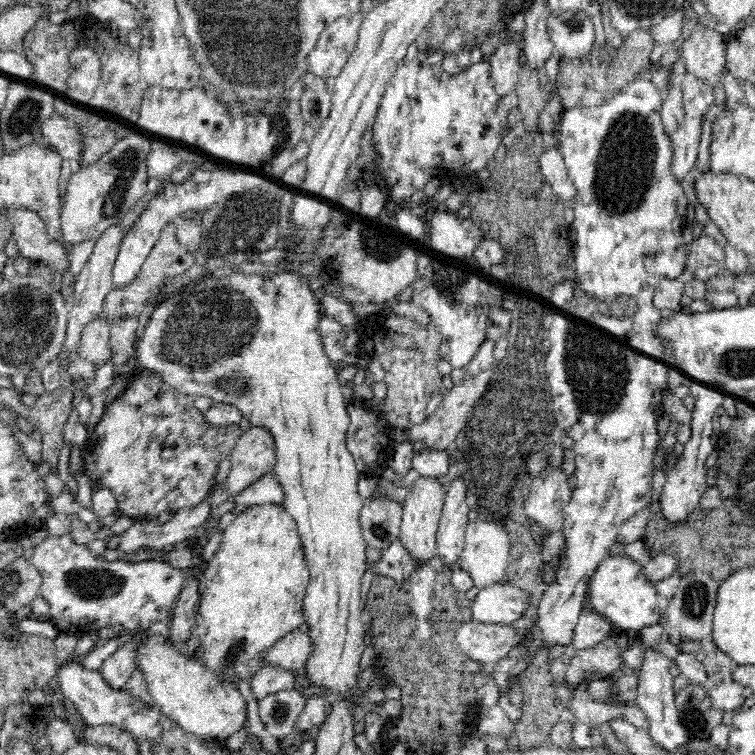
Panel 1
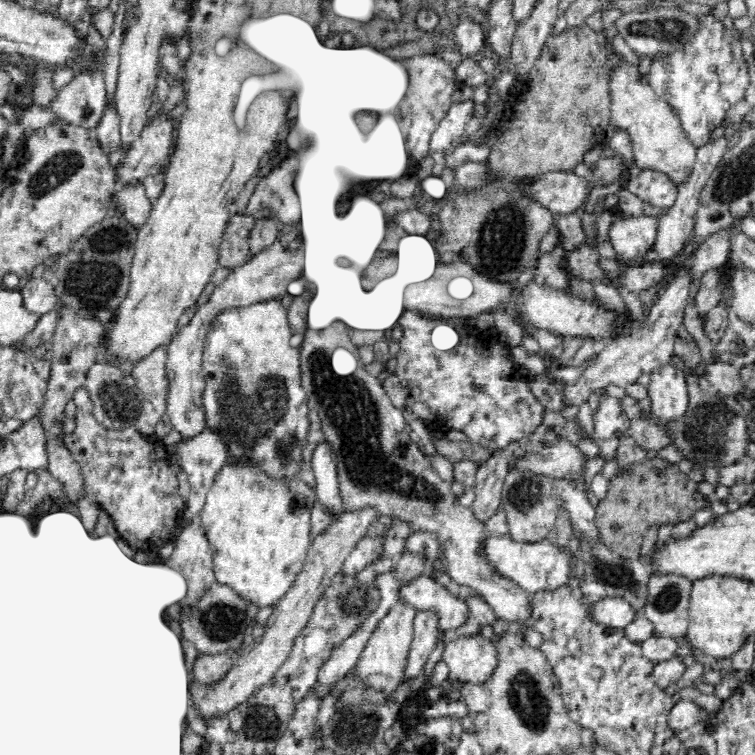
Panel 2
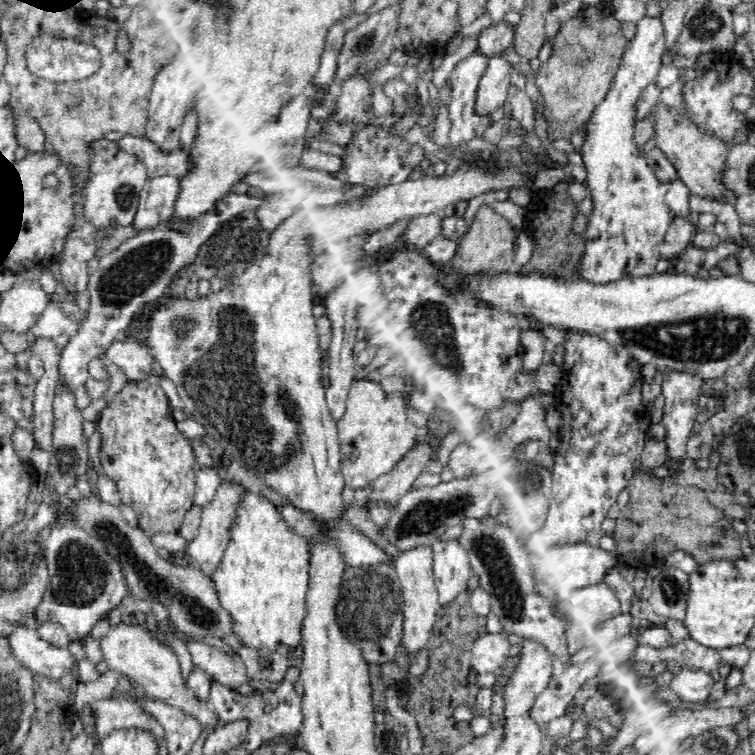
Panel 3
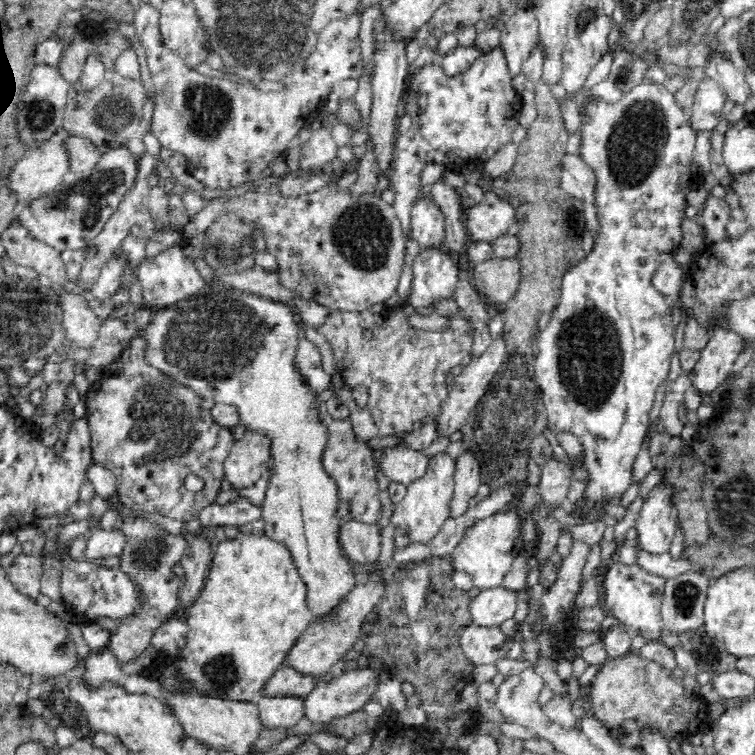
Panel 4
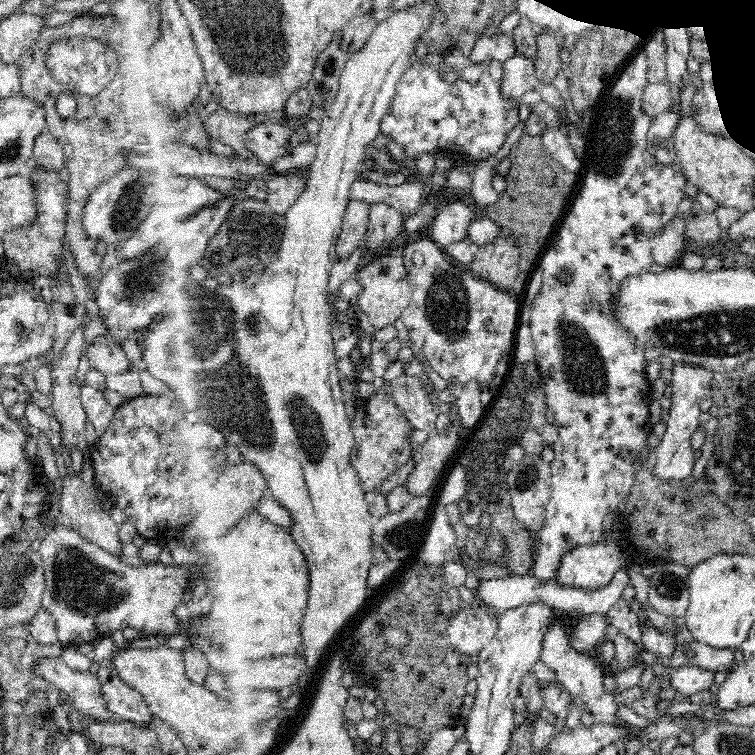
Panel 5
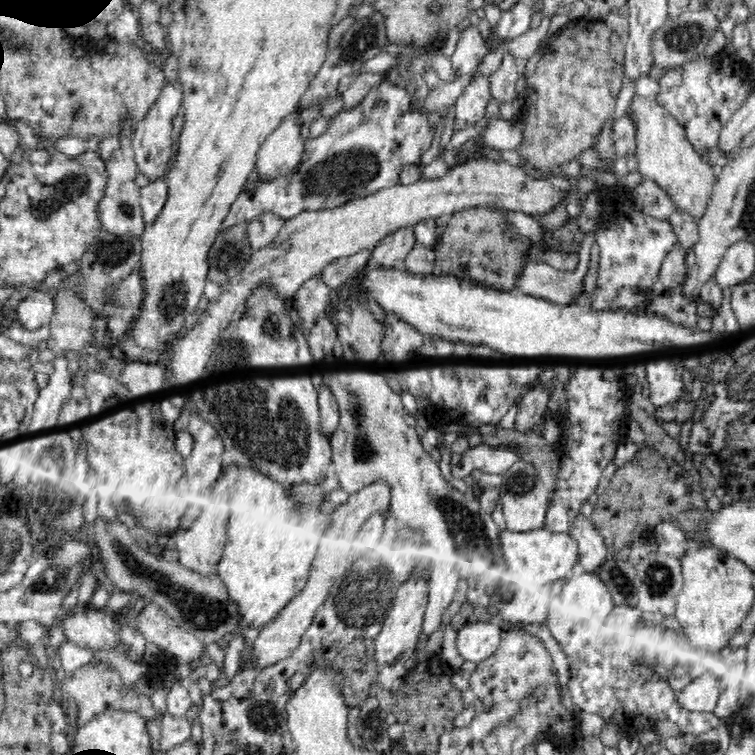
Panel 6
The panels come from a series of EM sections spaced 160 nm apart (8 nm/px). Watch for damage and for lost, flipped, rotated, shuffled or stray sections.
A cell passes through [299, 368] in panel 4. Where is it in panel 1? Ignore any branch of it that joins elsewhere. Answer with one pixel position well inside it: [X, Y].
[332, 333]

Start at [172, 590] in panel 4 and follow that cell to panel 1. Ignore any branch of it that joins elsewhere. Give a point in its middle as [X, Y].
[117, 668]

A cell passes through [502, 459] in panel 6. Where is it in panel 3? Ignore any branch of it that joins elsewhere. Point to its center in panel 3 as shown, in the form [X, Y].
[466, 462]

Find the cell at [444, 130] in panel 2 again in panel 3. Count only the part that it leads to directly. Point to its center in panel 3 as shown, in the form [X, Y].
[493, 89]

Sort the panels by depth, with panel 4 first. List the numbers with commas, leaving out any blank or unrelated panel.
4, 1, 5, 3, 6, 2

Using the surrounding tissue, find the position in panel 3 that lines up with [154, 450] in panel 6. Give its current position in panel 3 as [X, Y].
[164, 464]

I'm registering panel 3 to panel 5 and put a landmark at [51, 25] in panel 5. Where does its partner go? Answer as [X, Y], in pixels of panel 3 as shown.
[44, 20]

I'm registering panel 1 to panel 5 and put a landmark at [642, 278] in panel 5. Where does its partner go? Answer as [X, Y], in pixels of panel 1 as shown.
[649, 315]

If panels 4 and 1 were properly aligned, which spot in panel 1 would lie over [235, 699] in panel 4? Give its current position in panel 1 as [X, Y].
[243, 690]

